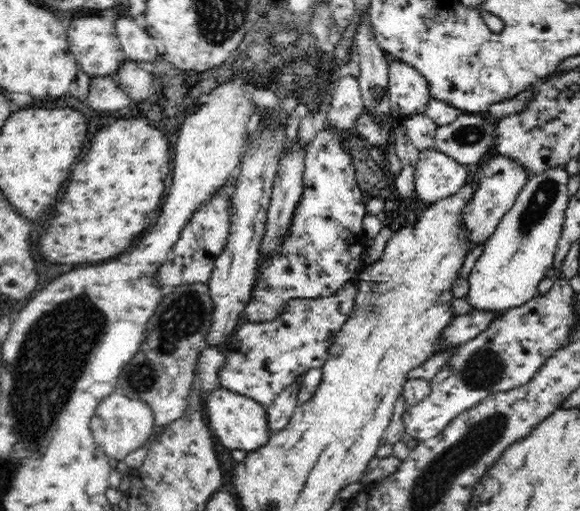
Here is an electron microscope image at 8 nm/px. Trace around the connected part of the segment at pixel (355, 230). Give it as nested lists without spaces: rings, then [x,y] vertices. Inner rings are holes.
[[[353,74],[343,75],[337,81],[335,93],[325,115],[324,128],[321,128],[308,143],[305,155],[303,193],[298,207],[291,216],[287,233],[280,239],[280,244],[264,257],[258,267],[254,289],[243,310],[244,319],[251,323],[275,321],[291,301],[315,301],[323,297],[339,295],[347,285],[354,285],[358,275],[365,269],[365,253],[368,237],[362,226],[366,205],[361,188],[357,185],[356,175],[352,168],[351,157],[340,145],[342,131],[356,133],[355,120],[363,111],[364,103],[360,92],[358,77]]]

